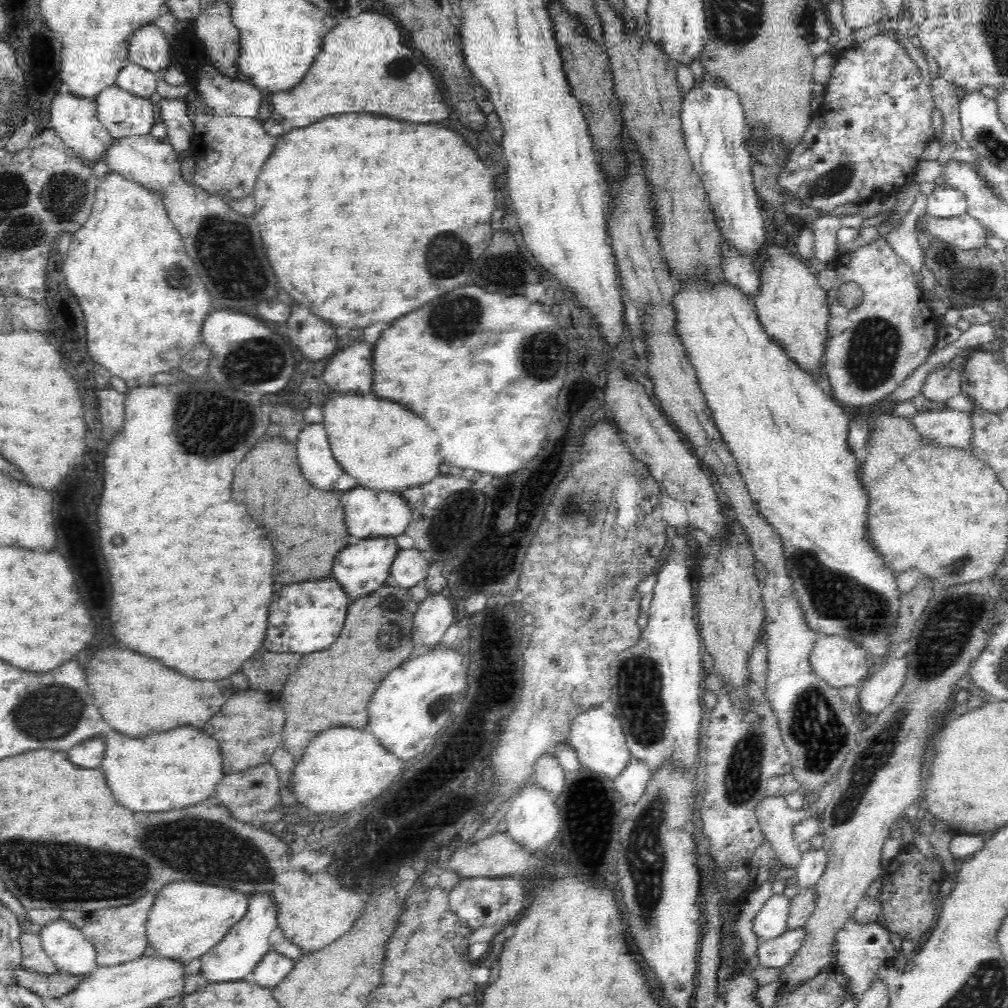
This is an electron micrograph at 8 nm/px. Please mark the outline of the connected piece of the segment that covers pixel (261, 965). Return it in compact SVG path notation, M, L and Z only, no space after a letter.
M268 951L254 967L250 978L263 987L273 989L293 967L293 962L291 958L276 951Z

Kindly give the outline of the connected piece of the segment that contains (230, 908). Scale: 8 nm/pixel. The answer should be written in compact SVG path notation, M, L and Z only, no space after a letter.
M201 883L170 884L158 892L158 898L150 908L146 922L149 945L155 948L158 957L188 966L192 960L204 956L228 934L230 928L241 922L249 904L246 896L234 890L212 888Z

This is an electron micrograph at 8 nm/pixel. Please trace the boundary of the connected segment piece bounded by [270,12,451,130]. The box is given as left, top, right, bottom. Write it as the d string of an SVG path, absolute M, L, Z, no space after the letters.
M362 12L354 20L339 22L326 34L322 50L296 88L273 95L272 111L282 116L289 130L310 126L326 116L350 112L378 114L408 124L428 124L448 118L451 108L442 103L442 94L428 68L414 62L412 50L402 46L401 31L393 20Z

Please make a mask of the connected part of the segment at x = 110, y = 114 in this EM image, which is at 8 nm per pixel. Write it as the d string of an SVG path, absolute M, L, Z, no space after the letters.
M117 86L102 92L96 104L98 118L115 141L150 135L159 121L150 99L138 98Z

